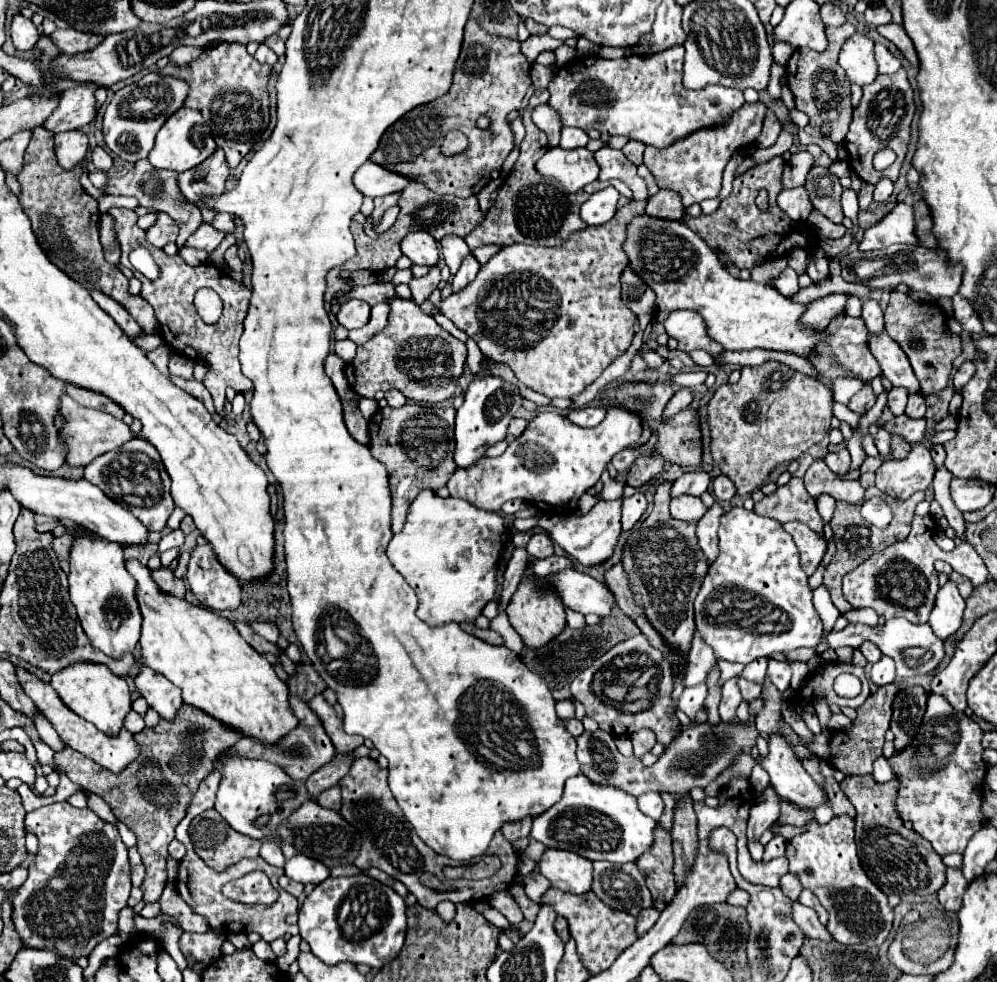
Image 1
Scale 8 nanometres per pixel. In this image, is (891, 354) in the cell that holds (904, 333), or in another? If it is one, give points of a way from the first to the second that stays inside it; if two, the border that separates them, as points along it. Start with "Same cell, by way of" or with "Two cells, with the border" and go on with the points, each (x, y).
Two cells, with the border (885, 331), (893, 340), (896, 340), (901, 345), (903, 352), (907, 355), (917, 377), (918, 385), (920, 385), (920, 391)

